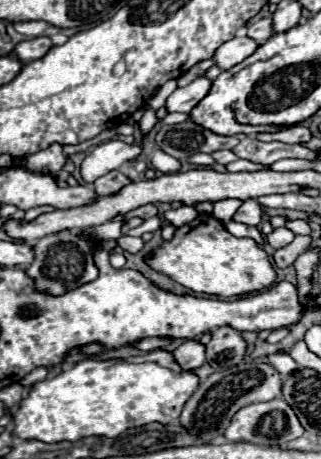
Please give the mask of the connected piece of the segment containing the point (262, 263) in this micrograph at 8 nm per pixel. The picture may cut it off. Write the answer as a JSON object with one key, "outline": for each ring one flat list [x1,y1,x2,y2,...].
{"outline":[[199,214,191,224,177,228,173,240,163,242,149,258,149,264,191,292,219,298,247,296,277,282,277,270,269,254,253,238,235,238,209,214]]}

